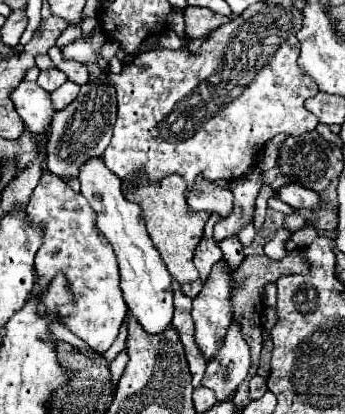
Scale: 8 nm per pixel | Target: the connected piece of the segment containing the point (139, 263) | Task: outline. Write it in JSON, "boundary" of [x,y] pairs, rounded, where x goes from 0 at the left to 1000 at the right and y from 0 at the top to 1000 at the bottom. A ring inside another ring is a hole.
{"boundary":[[[270,379],[229,403],[235,471],[258,486],[258,495],[281,514],[281,548],[316,577],[333,601],[345,655],[351,655],[351,703],[374,751],[397,766],[426,804],[472,804],[501,771],[501,698],[496,698],[496,659],[484,640],[461,621],[461,606],[443,597],[409,524],[403,495],[368,486],[351,461],[351,432],[322,418],[293,379]]]}

